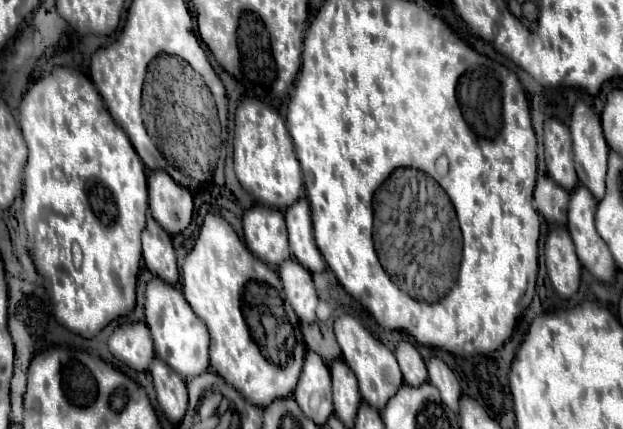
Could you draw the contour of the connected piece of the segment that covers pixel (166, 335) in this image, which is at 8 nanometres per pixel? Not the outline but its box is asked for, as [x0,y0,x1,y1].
[146,277,210,379]

